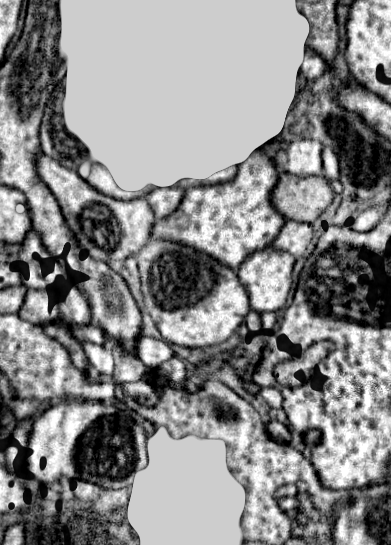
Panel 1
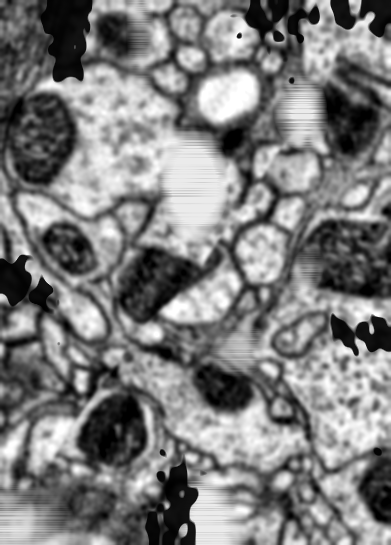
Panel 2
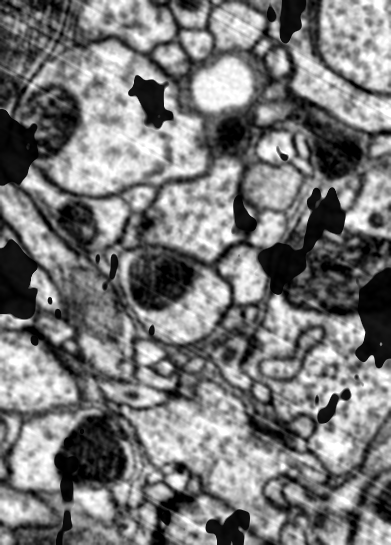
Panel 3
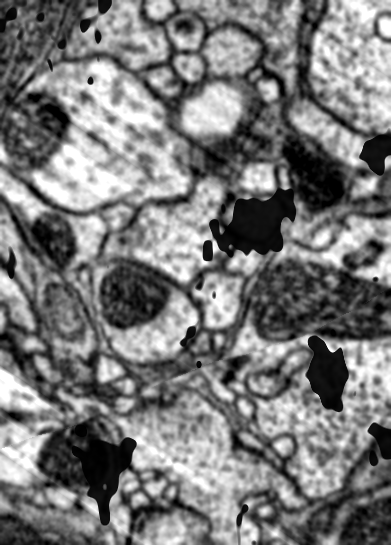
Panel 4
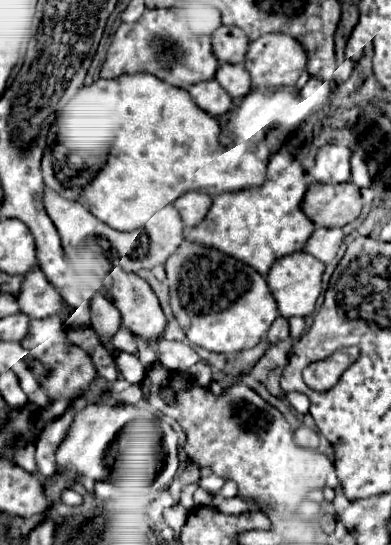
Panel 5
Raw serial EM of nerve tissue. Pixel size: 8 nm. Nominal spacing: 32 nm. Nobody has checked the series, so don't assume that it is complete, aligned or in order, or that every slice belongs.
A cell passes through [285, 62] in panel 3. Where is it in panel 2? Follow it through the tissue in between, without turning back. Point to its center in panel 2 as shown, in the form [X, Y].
[272, 65]

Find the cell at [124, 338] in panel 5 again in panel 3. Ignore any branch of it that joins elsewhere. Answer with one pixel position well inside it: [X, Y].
[57, 331]

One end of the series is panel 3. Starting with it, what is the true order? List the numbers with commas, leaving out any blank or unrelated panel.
3, 4, 1, 5, 2

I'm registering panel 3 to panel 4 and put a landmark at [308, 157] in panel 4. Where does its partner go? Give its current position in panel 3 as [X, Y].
[324, 123]

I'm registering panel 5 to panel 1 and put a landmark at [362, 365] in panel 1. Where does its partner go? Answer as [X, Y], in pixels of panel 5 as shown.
[390, 372]

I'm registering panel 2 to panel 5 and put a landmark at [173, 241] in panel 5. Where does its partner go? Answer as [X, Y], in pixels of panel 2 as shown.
[114, 249]

